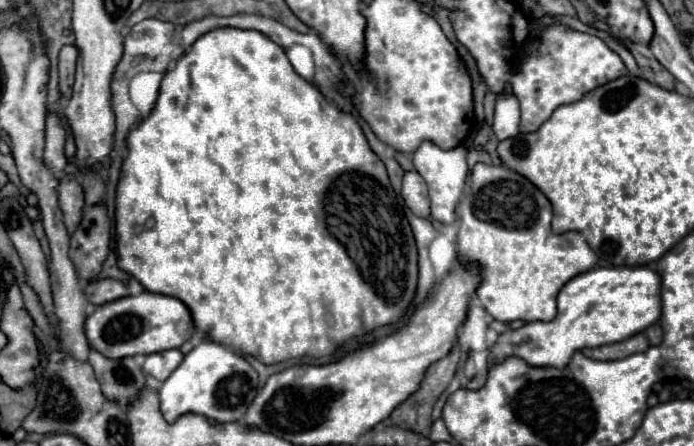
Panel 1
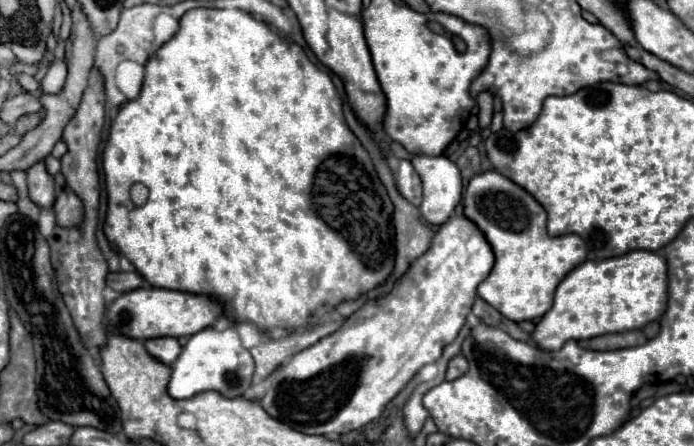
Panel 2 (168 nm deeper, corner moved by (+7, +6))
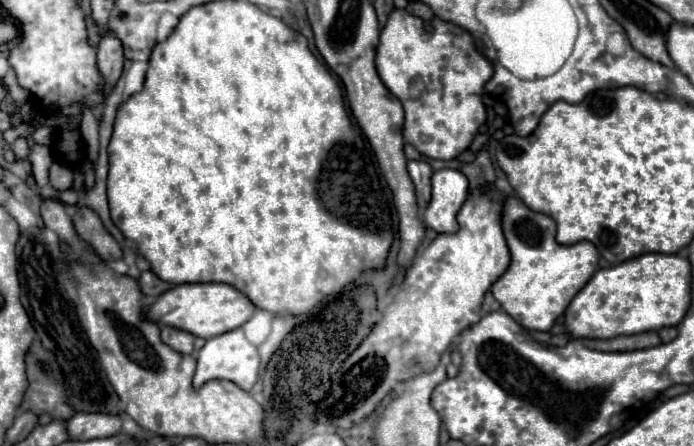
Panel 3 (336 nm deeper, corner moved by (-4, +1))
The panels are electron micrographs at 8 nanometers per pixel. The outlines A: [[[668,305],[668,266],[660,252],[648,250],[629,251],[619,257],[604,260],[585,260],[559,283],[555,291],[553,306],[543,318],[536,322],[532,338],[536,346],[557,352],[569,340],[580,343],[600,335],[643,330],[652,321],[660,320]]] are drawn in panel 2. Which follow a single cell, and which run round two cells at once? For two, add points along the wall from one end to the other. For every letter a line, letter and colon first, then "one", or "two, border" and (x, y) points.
A: one

